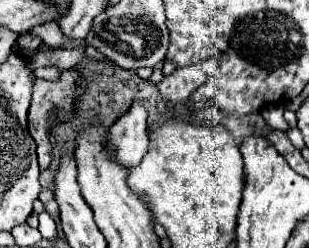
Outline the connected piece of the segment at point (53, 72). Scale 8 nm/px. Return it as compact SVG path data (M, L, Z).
M37 67L35 75L39 79L47 79L47 81L57 81L61 77L61 69L59 67Z

